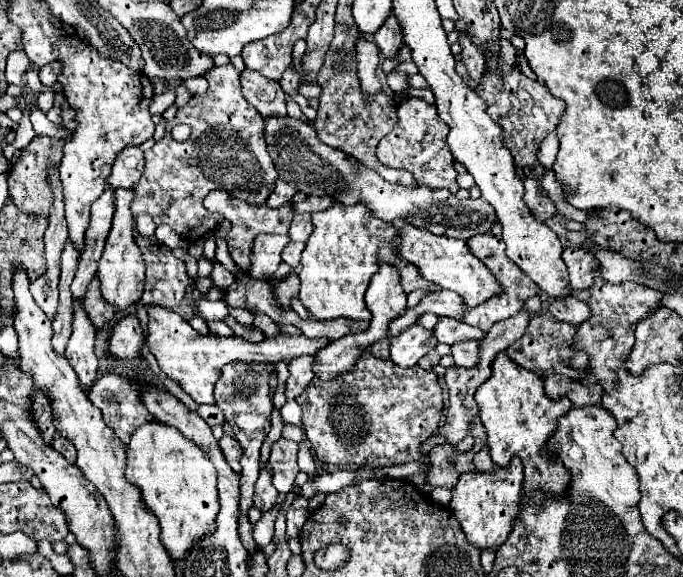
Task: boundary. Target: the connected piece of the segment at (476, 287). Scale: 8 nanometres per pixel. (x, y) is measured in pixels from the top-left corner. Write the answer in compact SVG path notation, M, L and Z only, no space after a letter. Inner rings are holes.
M398 220L398 224L394 224L394 226L400 232L398 248L402 252L402 258L408 260L410 264L414 264L418 268L420 276L426 278L428 282L434 282L442 290L456 292L468 308L476 308L476 306L484 304L486 300L502 294L502 288L500 288L498 280L494 278L494 274L478 258L474 258L474 254L470 252L468 244L464 240L440 238L426 230L414 228L410 224L402 224L402 220Z

